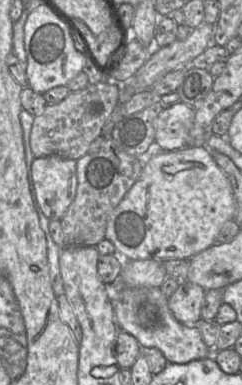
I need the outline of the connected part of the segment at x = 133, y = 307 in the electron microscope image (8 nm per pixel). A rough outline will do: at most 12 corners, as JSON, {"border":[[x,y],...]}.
{"border":[[108,285],[119,331],[169,363],[213,356],[159,288]]}

